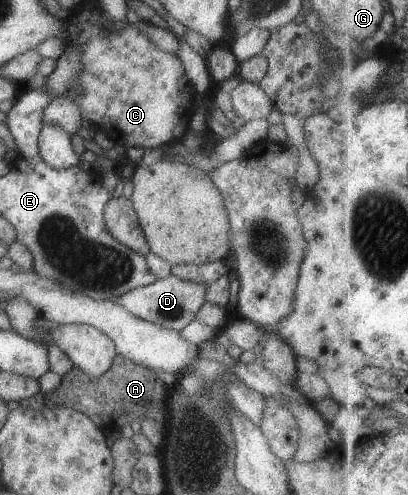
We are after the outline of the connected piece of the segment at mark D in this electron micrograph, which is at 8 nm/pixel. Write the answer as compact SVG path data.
M170 274L152 284L136 287L113 302L137 319L155 324L164 330L179 332L194 320L195 312L204 304L205 290L206 286L203 284L180 280Z

